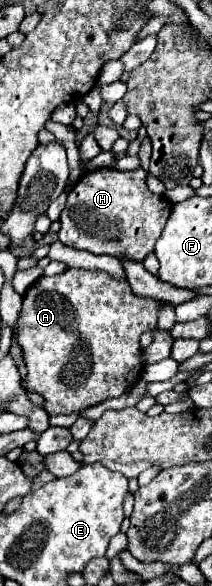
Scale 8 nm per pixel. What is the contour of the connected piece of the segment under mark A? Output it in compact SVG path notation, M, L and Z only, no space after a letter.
M67 269L53 277L41 277L25 295L17 321L17 343L25 355L27 375L23 387L43 397L47 415L81 413L83 409L123 395L143 373L139 337L157 327L157 311L165 301L133 295L127 279L117 279L105 271Z

